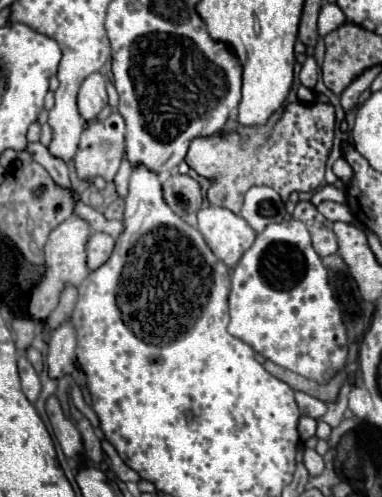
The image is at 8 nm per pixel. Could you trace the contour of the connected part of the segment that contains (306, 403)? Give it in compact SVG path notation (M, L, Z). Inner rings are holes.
M295 392L295 400L297 400L297 406L301 410L301 414L305 416L311 416L311 418L321 418L325 412L327 412L327 404L305 394L305 392Z

